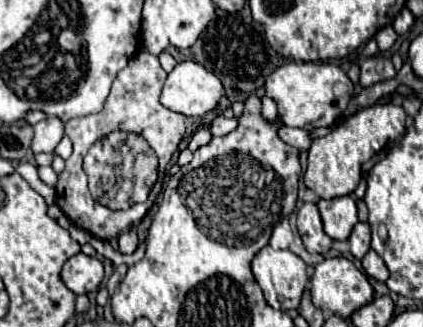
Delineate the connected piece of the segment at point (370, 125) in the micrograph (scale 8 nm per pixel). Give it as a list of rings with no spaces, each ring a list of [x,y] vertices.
[[[396,102],[376,104],[372,108],[356,112],[336,130],[312,142],[308,150],[308,168],[304,172],[306,188],[310,188],[318,198],[324,200],[352,194],[360,182],[362,164],[370,160],[374,154],[378,154],[392,138],[400,138],[404,130],[406,130],[406,112]]]

